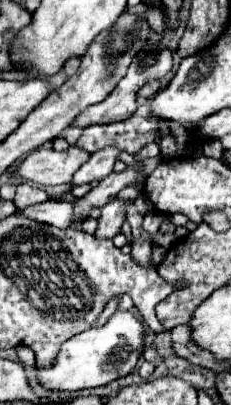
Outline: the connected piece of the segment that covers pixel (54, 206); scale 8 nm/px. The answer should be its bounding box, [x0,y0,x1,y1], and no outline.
[21,200,79,228]

